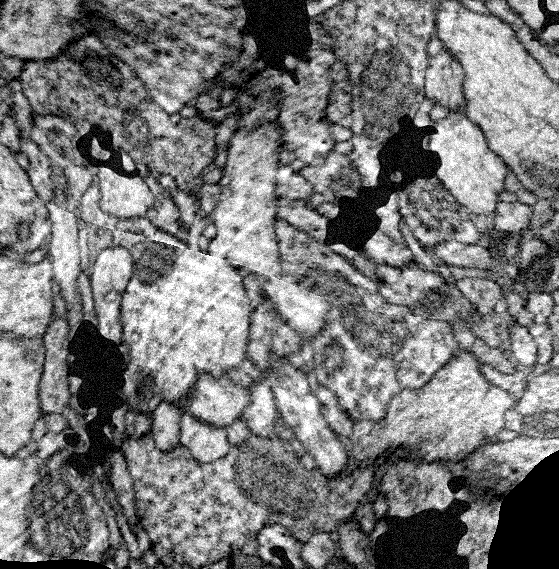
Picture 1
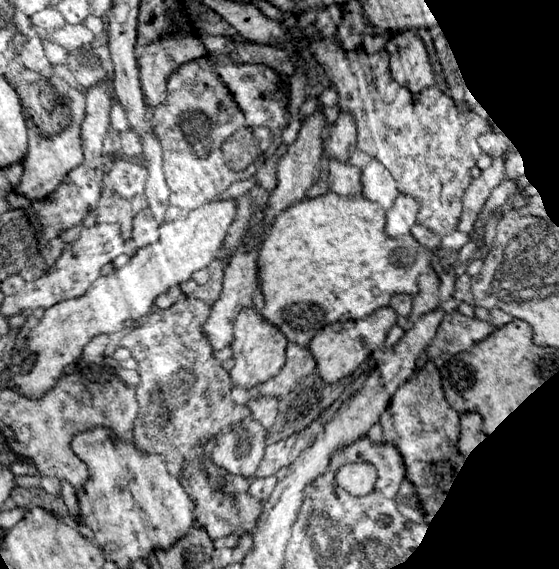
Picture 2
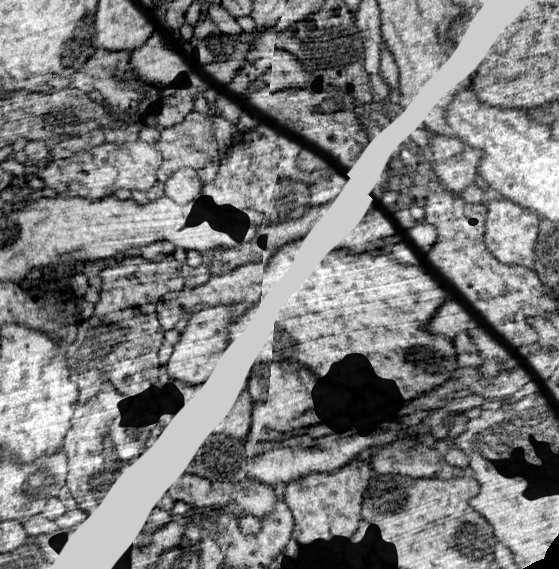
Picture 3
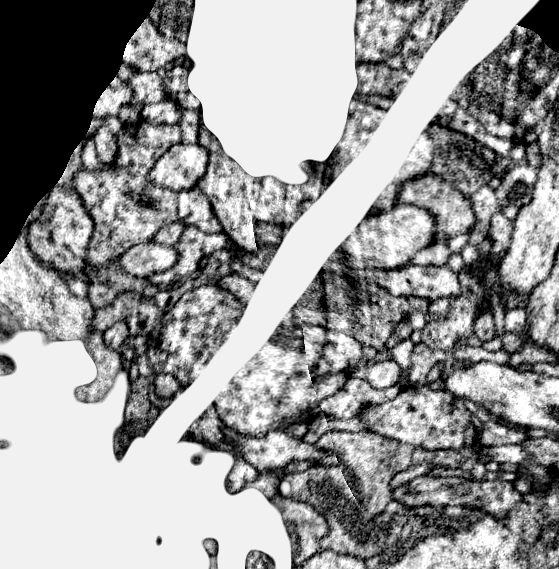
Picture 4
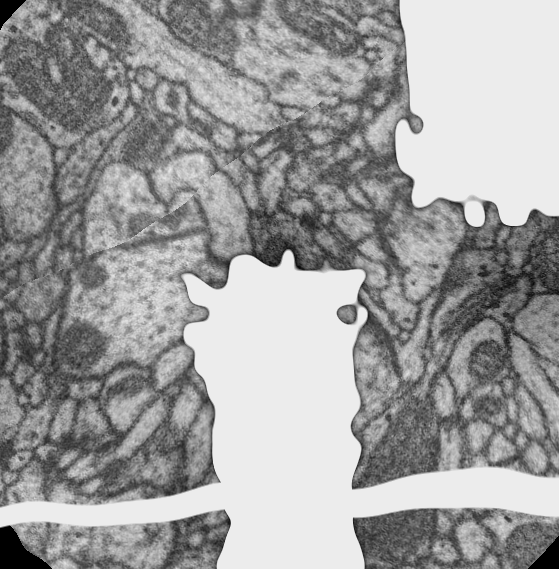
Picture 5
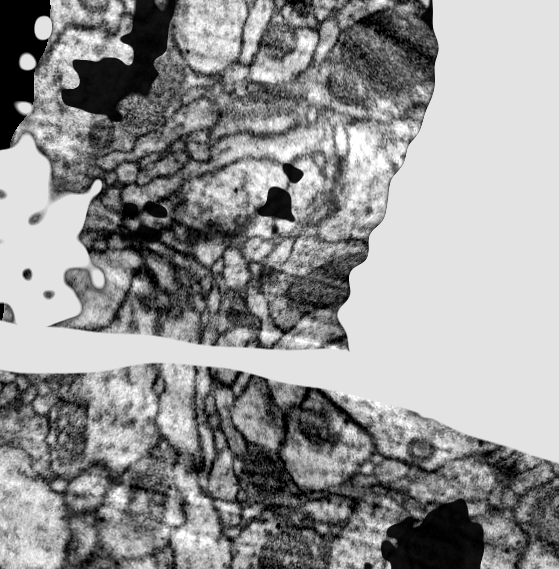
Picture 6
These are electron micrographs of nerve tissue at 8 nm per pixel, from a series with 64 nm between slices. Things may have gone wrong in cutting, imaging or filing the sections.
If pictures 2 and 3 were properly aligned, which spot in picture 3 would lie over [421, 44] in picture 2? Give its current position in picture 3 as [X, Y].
[532, 223]

